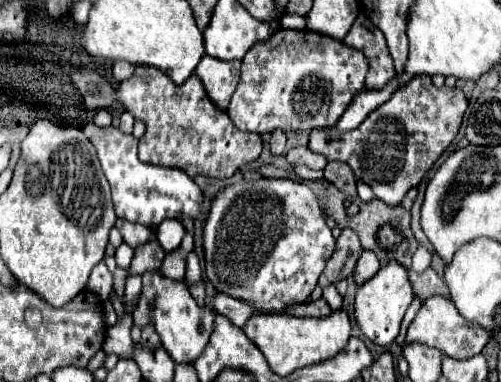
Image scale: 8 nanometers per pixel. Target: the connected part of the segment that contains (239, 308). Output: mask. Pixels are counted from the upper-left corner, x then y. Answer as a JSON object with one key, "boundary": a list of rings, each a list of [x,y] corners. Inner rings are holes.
{"boundary":[[[218,294],[218,296],[216,296],[214,308],[216,308],[220,314],[224,314],[232,324],[236,324],[238,328],[244,328],[246,322],[248,322],[252,316],[260,314],[256,306],[252,306],[252,304],[244,302],[244,300],[236,300],[236,298],[232,298],[232,296],[226,296],[226,294]]]}

